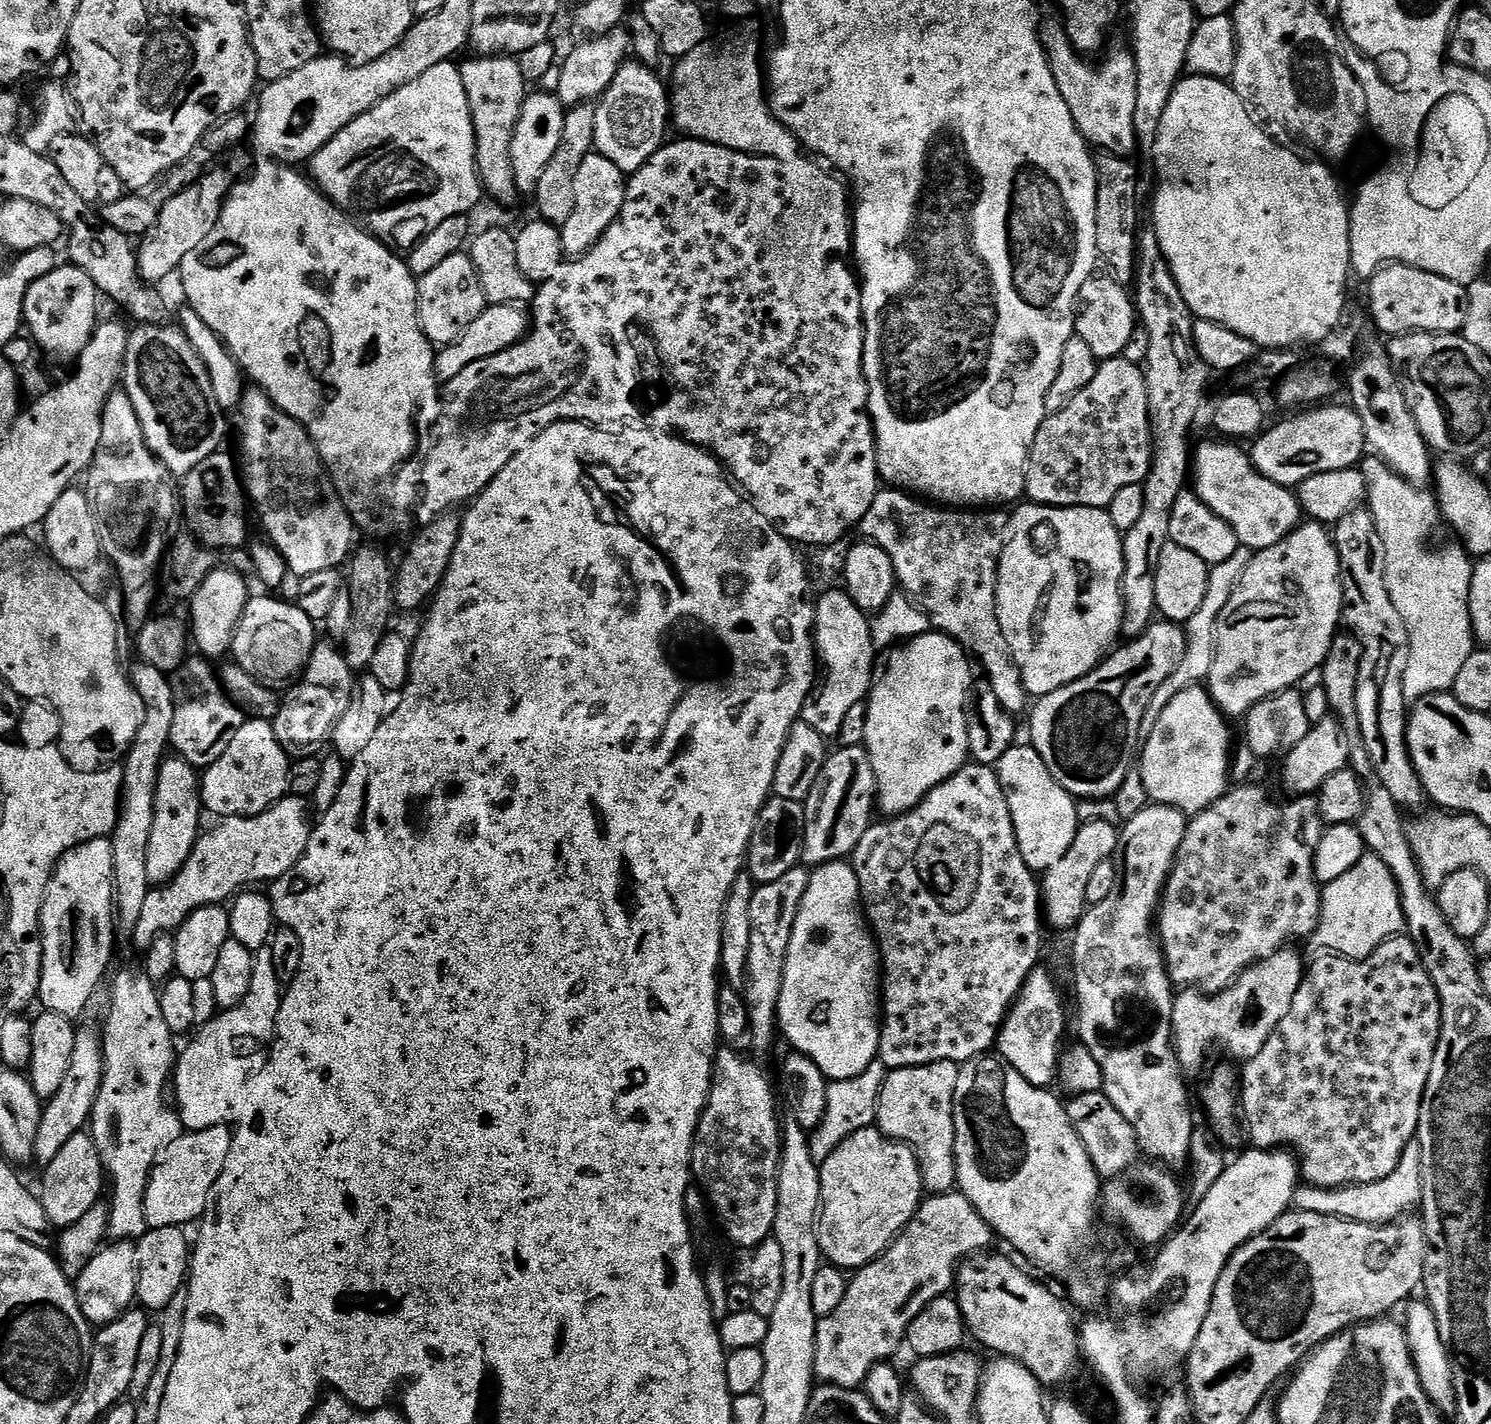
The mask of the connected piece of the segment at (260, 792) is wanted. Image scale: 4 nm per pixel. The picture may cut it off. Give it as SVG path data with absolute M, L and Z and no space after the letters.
M245 719L242 730L234 734L230 746L218 762L203 769L200 781L200 798L216 818L226 816L257 816L289 795L288 770L290 757L272 729L272 721Z

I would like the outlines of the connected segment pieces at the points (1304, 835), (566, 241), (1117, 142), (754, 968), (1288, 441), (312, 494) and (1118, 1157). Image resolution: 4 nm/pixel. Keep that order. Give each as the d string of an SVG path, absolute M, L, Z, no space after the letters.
M1252 782L1236 787L1225 792L1224 797L1215 800L1209 808L1195 813L1189 819L1188 829L1182 838L1182 846L1178 846L1176 851L1176 861L1172 863L1172 872L1168 876L1168 885L1164 888L1164 895L1158 909L1158 943L1161 952L1164 953L1164 965L1168 968L1168 979L1172 981L1173 985L1184 990L1199 989L1205 994L1220 992L1245 970L1258 963L1259 960L1270 958L1275 952L1292 942L1292 939L1304 940L1307 936L1309 939L1315 933L1316 922L1320 919L1322 888L1316 882L1316 847L1322 831L1319 799L1315 795L1309 794L1288 798L1292 800L1284 800L1279 804L1278 801L1271 800L1262 789L1255 788Z
M595 150L582 158L578 174L574 174L574 210L560 228L565 257L577 258L584 252L589 252L598 242L598 238L602 238L602 234L606 234L608 227L616 221L625 199L625 172L618 170L618 166L610 162L610 158L601 156Z
M1045 19L1041 23L1040 42L1048 53L1054 82L1058 82L1058 90L1062 98L1066 98L1066 106L1070 106L1070 114L1084 139L1093 149L1100 148L1096 150L1101 153L1131 157L1131 152L1138 148L1134 130L1134 105L1138 103L1138 70L1131 51L1127 47L1109 47L1103 53L1105 56L1101 64L1087 64L1084 61L1087 59L1078 54L1068 41L1068 34L1059 19Z
M797 866L782 874L774 882L759 885L750 902L750 958L748 959L748 983L746 985L746 1003L748 1005L748 1022L753 1037L757 1036L762 1043L768 1044L772 1035L777 1035L778 994L782 992L782 974L786 966L786 954L790 950L790 934L794 930L794 918L798 918L798 906L802 906L802 894L806 894L809 869Z
M1328 402L1323 406L1309 407L1300 412L1301 416L1289 415L1292 416L1289 420L1274 425L1272 429L1269 427L1261 431L1251 441L1252 465L1263 476L1270 478L1270 482L1290 489L1295 489L1314 474L1357 467L1366 452L1362 418L1358 418L1352 407L1344 405L1343 408L1336 403Z
M255 386L245 391L238 415L238 468L247 499L253 509L256 507L260 524L268 535L265 537L280 551L293 577L340 568L354 551L352 516L344 507L310 434Z
M1103 1091L1072 1096L1069 1101L1066 1107L1070 1126L1074 1126L1078 1138L1082 1138L1082 1146L1086 1146L1086 1154L1090 1154L1090 1162L1101 1178L1122 1174L1141 1159L1142 1153L1140 1144L1136 1141L1134 1126L1130 1126L1130 1122L1126 1122L1122 1114L1118 1114L1114 1102L1110 1102L1110 1098L1106 1098Z

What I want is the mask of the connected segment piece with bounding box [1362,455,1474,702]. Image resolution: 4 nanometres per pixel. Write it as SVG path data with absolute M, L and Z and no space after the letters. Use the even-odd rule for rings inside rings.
M1373 455L1363 461L1362 471L1366 485L1366 507L1376 523L1378 538L1382 538L1386 594L1390 594L1394 610L1398 610L1398 614L1402 614L1402 622L1406 622L1408 661L1404 675L1404 694L1409 701L1415 702L1435 692L1449 691L1454 678L1458 678L1458 670L1462 670L1466 658L1470 658L1474 650L1468 605L1474 564L1468 551L1459 543L1453 542L1445 548L1428 548L1432 528L1441 527L1442 524L1440 505L1436 503L1435 495L1431 491L1413 484L1411 480L1405 480L1389 464Z

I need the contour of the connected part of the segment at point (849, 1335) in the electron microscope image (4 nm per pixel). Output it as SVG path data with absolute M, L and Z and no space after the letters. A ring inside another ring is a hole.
M959 1191L932 1194L916 1209L912 1220L889 1244L888 1249L876 1260L871 1260L849 1279L846 1298L842 1298L838 1310L829 1316L821 1316L816 1322L816 1380L836 1384L839 1388L859 1389L875 1364L891 1361L892 1355L905 1343L908 1327L934 1298L947 1296L956 1283L956 1269L962 1261L988 1248L994 1241L992 1227L974 1210L970 1201Z

